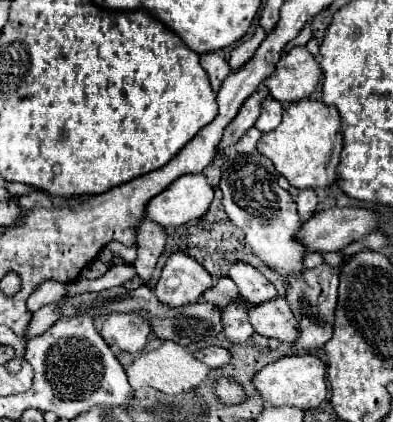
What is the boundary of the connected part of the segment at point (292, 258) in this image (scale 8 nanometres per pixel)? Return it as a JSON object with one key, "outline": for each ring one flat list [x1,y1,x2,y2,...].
{"outline":[[253,152,251,156,227,154,219,188,229,220,245,232,245,240,253,248,253,254,267,262,275,274,287,278,289,274,299,276,303,272,305,248,295,240,295,232,303,220,297,214,297,204,291,194,277,186,277,178,279,174,271,160,259,152]]}

